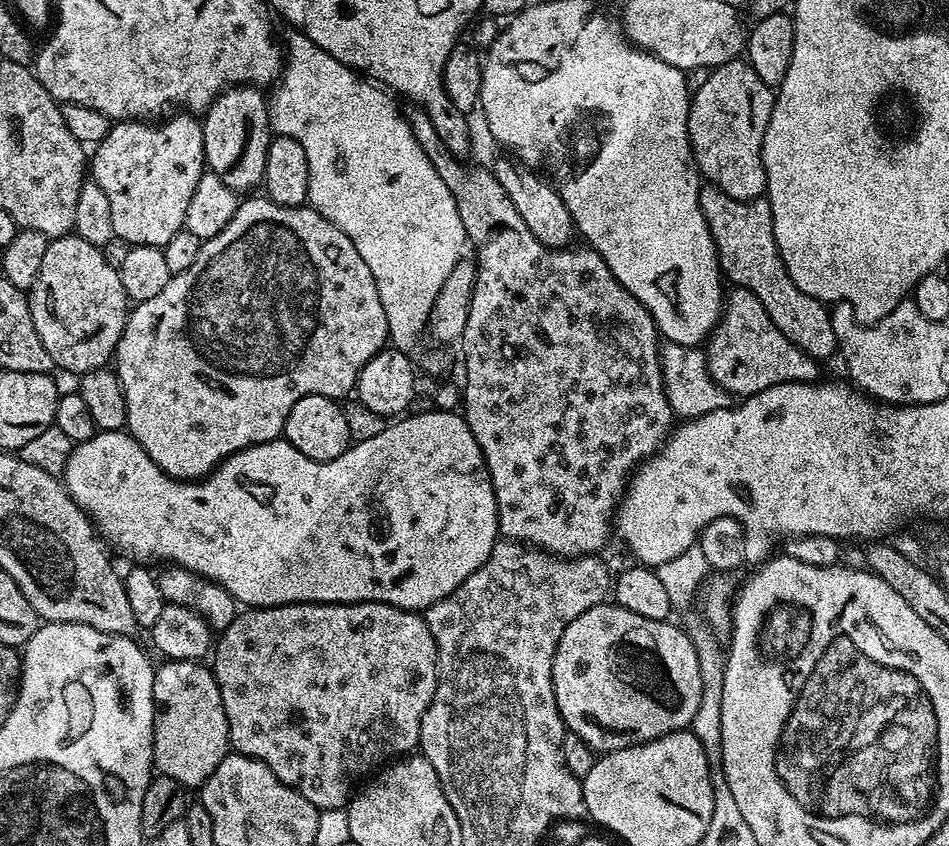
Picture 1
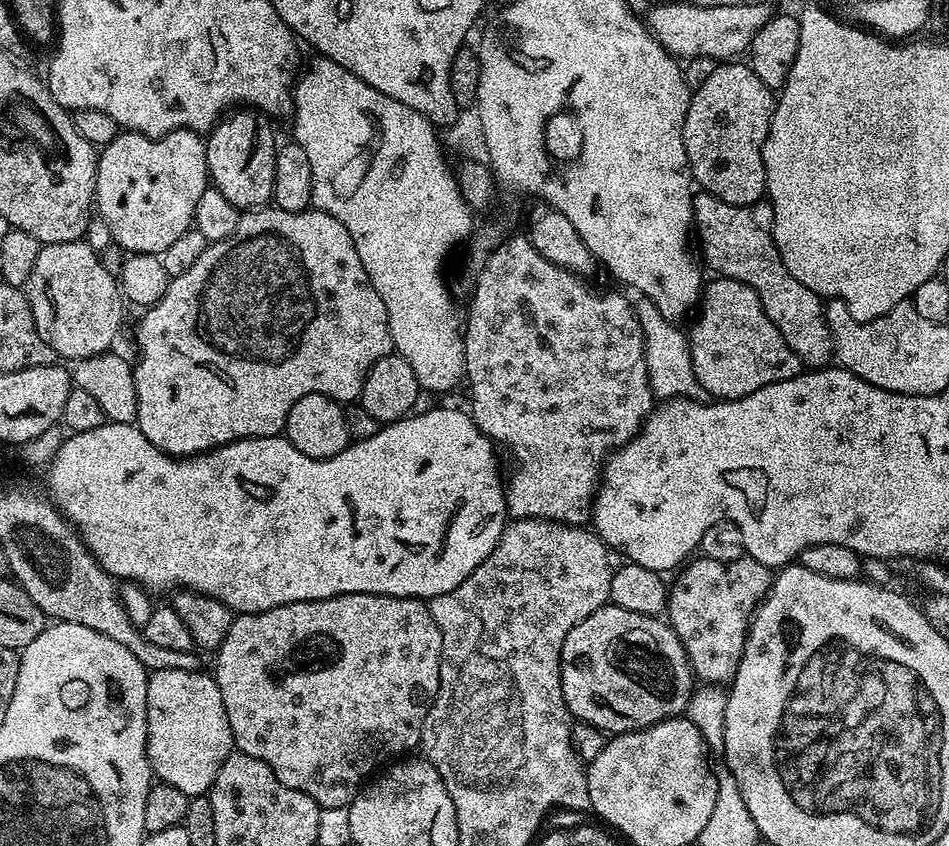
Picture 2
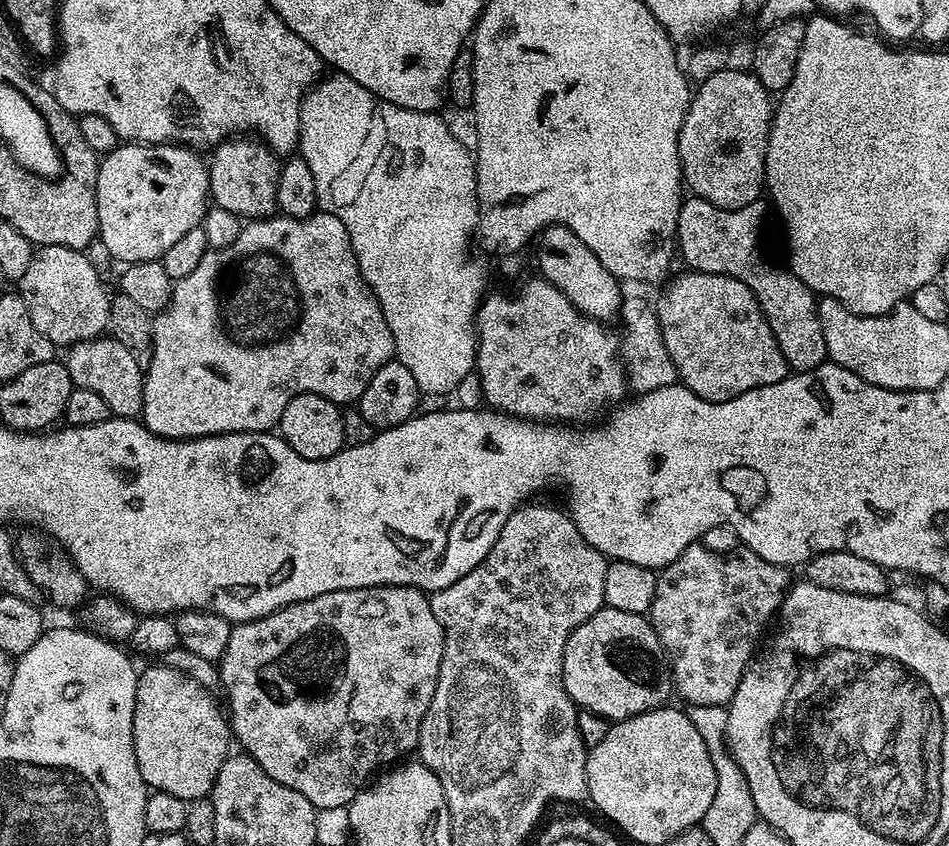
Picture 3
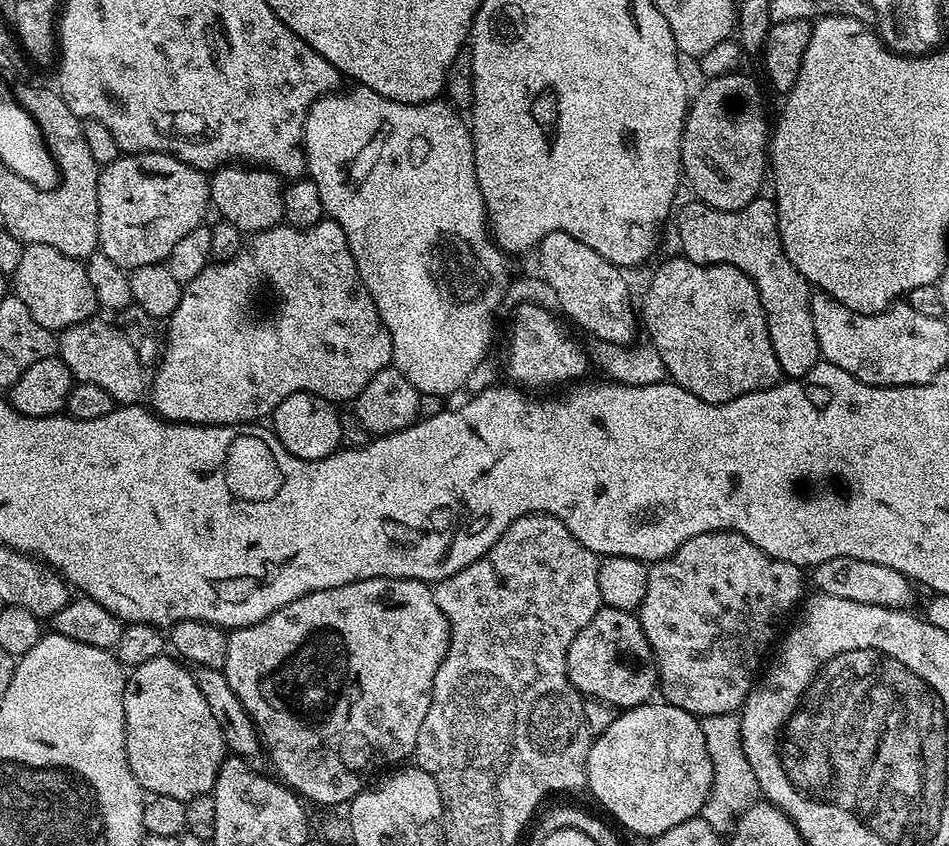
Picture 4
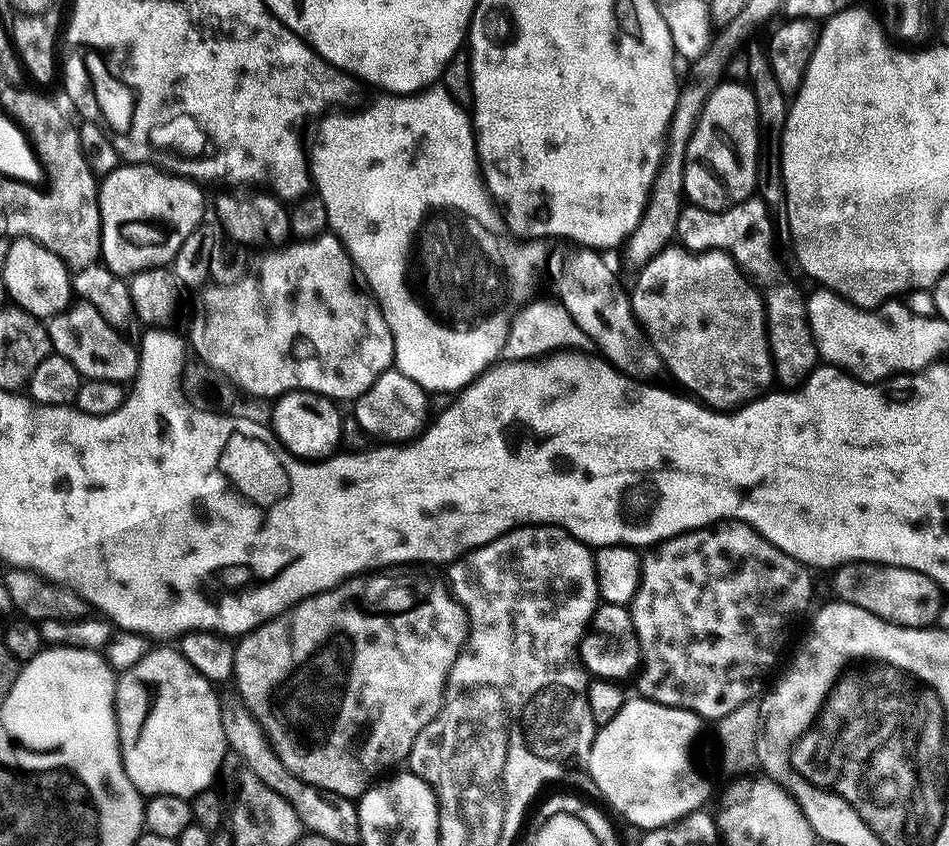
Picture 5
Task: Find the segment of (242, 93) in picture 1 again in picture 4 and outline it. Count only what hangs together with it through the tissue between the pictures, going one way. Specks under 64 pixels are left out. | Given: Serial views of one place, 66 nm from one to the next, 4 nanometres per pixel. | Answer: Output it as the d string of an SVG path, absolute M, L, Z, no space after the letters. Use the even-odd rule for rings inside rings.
M240 162L223 165L211 173L208 194L210 204L221 213L223 219L230 221L241 234L255 234L265 232L267 228L277 227L284 220L283 194L285 187L282 185L281 177L277 176L267 166L245 166Z

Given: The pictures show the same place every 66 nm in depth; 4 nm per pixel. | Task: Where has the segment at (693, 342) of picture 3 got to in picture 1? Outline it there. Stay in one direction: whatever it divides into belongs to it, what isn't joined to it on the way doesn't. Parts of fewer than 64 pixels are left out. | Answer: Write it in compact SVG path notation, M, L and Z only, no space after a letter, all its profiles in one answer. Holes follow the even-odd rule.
M733 287L725 295L720 323L706 341L706 355L714 382L736 398L753 396L762 390L770 390L770 386L811 384L821 379L821 365L794 346L794 342L770 322L766 306L745 288Z

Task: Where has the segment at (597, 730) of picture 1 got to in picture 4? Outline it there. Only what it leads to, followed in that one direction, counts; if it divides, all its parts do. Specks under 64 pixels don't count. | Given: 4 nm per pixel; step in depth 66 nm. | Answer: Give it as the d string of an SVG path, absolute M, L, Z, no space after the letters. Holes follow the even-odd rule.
M599 608L570 642L568 677L581 696L601 700L617 710L649 703L658 692L658 673L639 615L617 608Z

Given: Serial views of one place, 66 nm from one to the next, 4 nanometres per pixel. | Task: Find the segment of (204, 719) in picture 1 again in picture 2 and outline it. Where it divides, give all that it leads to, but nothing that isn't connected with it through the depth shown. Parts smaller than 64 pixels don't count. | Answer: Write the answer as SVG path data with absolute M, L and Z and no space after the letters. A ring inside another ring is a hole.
M158 670L147 677L144 685L144 730L146 733L146 758L152 767L152 775L159 783L169 784L189 798L203 797L212 789L214 778L218 770L222 770L222 762L233 752L232 731L230 730L230 718L226 718L226 706L222 706L222 690L218 690L215 675L208 676L204 670L191 672L190 670Z

